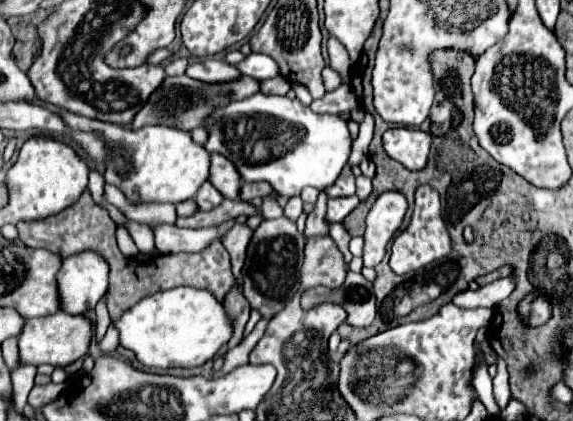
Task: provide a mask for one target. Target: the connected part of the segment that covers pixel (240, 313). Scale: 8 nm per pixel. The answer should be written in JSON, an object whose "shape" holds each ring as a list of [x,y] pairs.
{"shape":[[[235,283],[235,285],[231,287],[231,291],[227,293],[225,301],[223,301],[225,309],[231,311],[231,315],[235,317],[235,333],[233,333],[231,341],[229,341],[229,347],[235,347],[235,345],[241,341],[245,323],[249,321],[249,309],[251,309],[251,307],[249,307],[249,301],[245,299],[245,295],[243,295],[241,291],[243,291],[243,287]]]}

